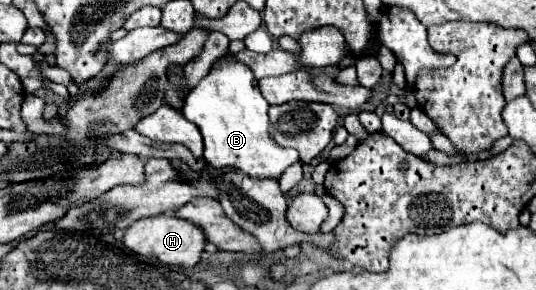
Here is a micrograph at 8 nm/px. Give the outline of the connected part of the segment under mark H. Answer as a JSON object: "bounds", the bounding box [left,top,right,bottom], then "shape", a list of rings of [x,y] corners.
{"bounds":[122,213,206,267],"shape":[[[170,213],[166,215],[156,215],[156,217],[146,217],[130,225],[122,237],[124,245],[132,249],[138,255],[144,257],[156,257],[162,263],[168,265],[180,265],[180,267],[194,267],[200,261],[200,255],[206,245],[206,235],[200,227],[194,223],[188,223],[186,219],[174,217]]]}

